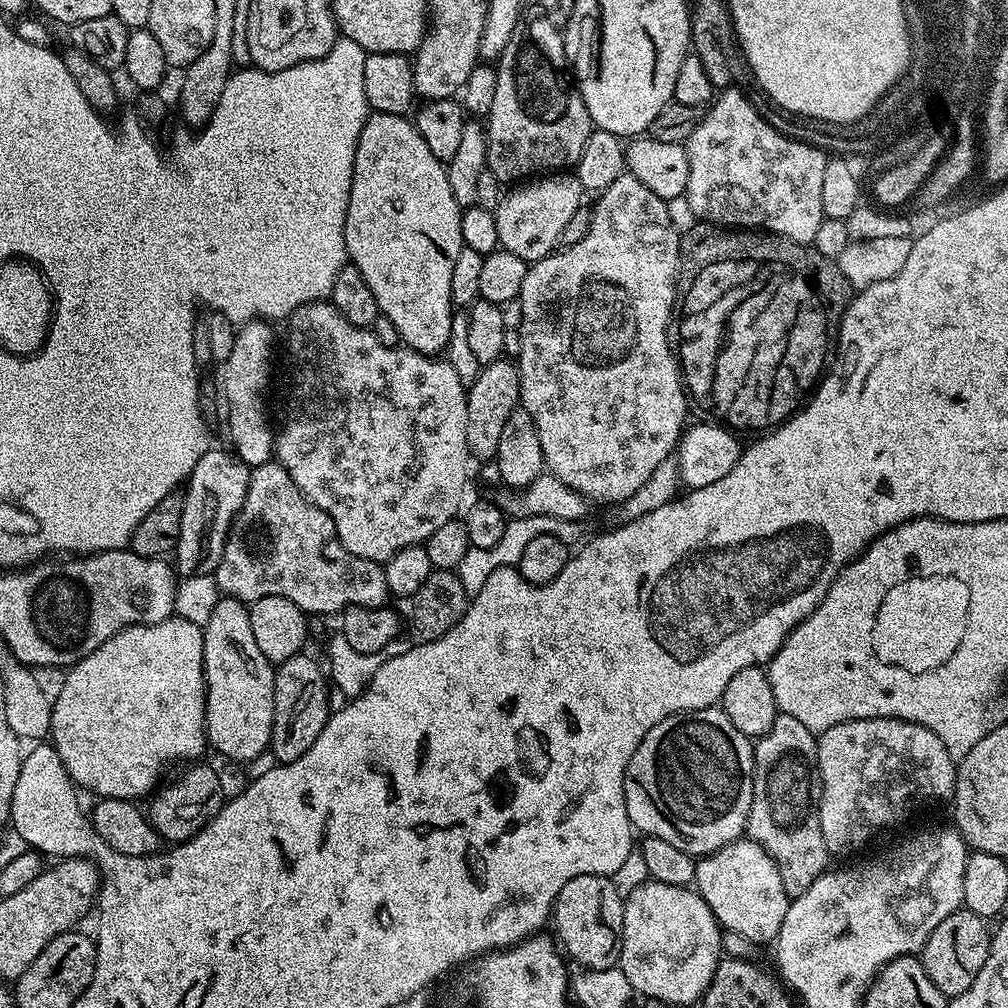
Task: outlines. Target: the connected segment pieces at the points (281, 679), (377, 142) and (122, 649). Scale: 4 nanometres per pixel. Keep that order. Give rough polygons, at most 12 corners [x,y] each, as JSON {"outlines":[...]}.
{"outlines":[[[307,654],[275,669],[270,756],[289,764],[330,715],[325,669]],[[411,119],[358,138],[344,250],[429,358],[451,338],[462,206]],[[128,624],[67,669],[50,744],[139,801],[209,747],[204,630]]]}

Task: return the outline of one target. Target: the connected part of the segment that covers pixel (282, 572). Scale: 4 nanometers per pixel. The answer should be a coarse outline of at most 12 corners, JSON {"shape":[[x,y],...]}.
{"shape":[[278,462],[252,468],[242,520],[268,532],[219,591],[305,614],[389,603],[384,564],[342,546]]}

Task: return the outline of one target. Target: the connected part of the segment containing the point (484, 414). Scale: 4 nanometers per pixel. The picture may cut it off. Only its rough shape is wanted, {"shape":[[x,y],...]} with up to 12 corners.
{"shape":[[508,358],[481,367],[467,389],[466,446],[492,462],[520,403]]}

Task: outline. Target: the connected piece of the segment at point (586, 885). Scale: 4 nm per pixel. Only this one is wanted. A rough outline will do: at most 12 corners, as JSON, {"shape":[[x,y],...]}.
{"shape":[[570,878],[550,916],[573,965],[619,965],[624,896]]}

